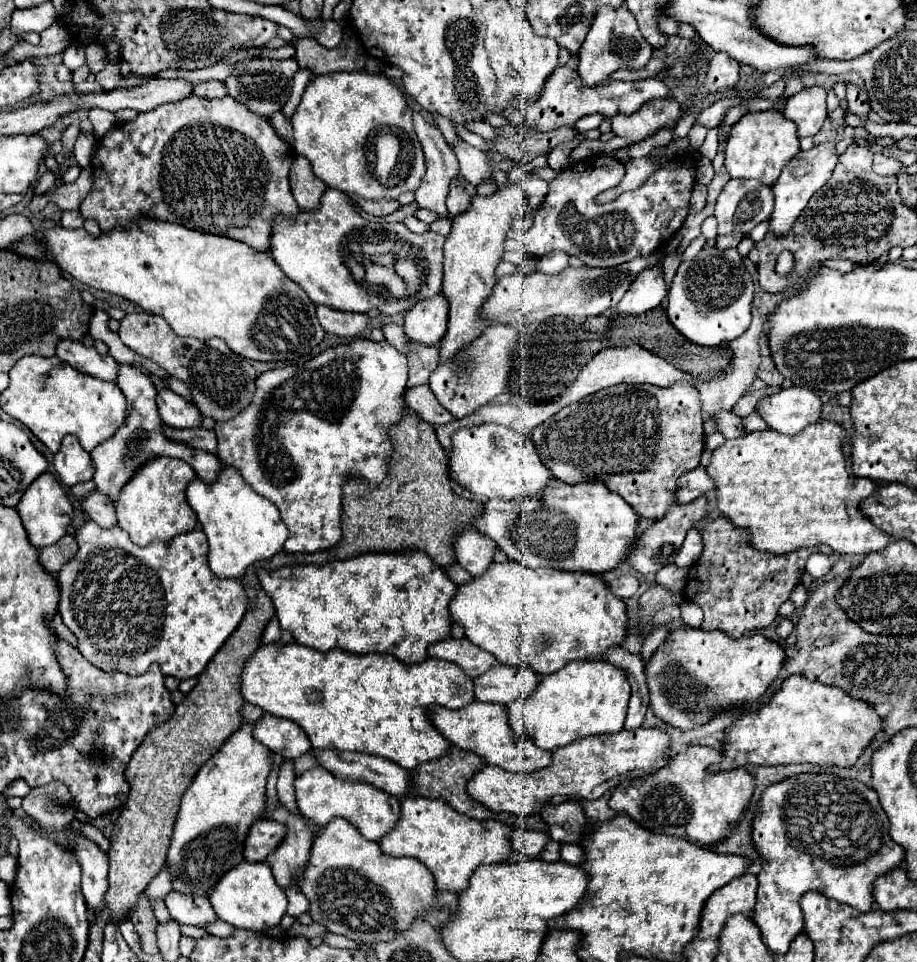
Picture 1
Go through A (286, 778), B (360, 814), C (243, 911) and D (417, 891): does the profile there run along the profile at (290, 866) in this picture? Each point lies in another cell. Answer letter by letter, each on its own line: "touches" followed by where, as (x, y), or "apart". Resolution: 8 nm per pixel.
A: touches (288, 808)
B: touches (305, 817)
C: touches (273, 875)
D: touches (305, 861)

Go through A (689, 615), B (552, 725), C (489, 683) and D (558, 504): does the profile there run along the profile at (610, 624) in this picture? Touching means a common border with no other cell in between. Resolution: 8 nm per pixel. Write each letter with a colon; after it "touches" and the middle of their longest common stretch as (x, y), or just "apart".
A: apart
B: touches (570, 662)
C: touches (519, 668)
D: touches (553, 567)

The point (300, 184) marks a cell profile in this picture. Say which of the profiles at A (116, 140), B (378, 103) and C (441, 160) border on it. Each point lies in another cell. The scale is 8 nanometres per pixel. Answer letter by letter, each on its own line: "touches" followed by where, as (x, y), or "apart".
A: touches (289, 183)
B: touches (312, 168)
C: apart

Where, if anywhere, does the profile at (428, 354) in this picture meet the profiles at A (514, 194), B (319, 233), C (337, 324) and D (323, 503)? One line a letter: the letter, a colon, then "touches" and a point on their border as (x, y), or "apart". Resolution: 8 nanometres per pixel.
A: touches (439, 354)
B: apart
C: apart
D: touches (407, 370)

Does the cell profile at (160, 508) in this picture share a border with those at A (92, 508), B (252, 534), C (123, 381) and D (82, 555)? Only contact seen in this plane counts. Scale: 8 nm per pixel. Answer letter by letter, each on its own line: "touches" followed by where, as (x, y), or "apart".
A: touches (115, 513)
B: touches (187, 501)
C: touches (153, 459)
D: touches (154, 540)

